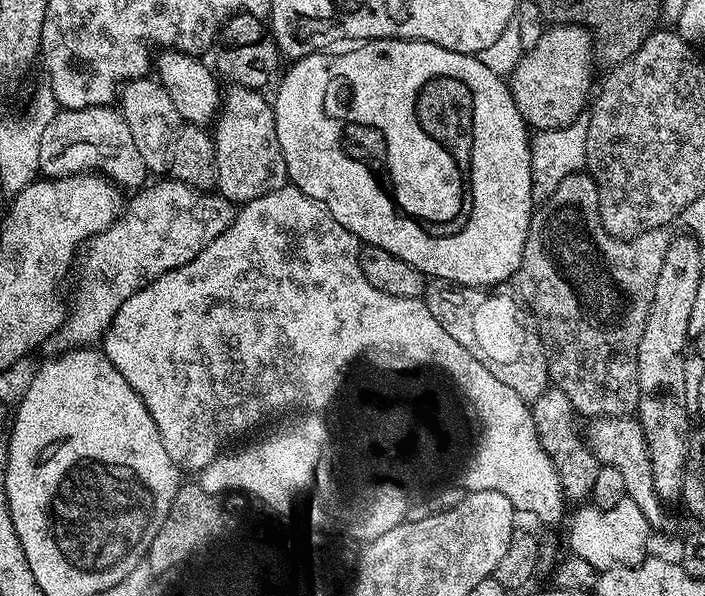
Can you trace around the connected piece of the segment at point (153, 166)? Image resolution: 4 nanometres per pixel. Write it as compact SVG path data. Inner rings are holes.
M159 79L129 80L118 93L118 111L124 117L126 126L130 126L130 135L142 153L142 162L146 162L149 173L167 173L172 163L172 143L182 121L174 102L170 102L170 94L166 94Z

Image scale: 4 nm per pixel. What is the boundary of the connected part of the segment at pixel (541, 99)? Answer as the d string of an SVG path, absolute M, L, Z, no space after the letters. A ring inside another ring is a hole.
M577 24L545 27L542 38L538 38L538 46L529 48L523 53L510 75L514 106L518 106L518 114L522 114L529 129L565 128L566 125L581 119L582 113L590 104L588 91L592 88L592 64L594 65L594 41L587 28L579 28Z

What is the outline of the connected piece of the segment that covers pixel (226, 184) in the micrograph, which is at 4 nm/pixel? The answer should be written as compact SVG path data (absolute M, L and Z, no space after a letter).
M229 87L223 93L220 111L214 121L216 142L216 188L221 196L237 206L249 204L262 194L270 194L289 183L286 158L282 158L282 146L278 146L278 130L274 122L272 104L263 91L255 88Z

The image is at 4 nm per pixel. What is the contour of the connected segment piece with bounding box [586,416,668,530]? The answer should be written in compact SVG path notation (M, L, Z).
M597 416L589 419L587 424L586 443L592 449L596 459L601 465L609 464L620 471L622 482L626 486L627 499L638 502L638 508L642 510L642 514L646 514L649 524L653 529L660 530L668 520L667 514L664 513L666 504L654 488L654 470L650 466L650 450L639 419L632 416Z

